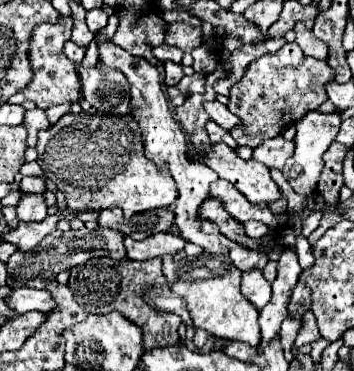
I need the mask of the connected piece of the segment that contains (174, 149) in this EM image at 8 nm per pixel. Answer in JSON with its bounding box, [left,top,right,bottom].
[97,37,267,271]

